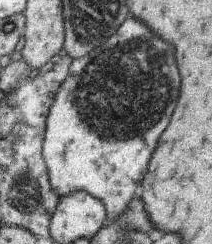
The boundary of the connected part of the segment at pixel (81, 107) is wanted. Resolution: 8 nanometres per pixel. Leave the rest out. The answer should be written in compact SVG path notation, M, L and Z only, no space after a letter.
M128 18L124 26L106 42L106 46L100 46L86 58L74 60L70 76L66 78L52 106L44 144L50 180L60 200L68 194L84 190L106 204L110 222L118 222L118 218L128 212L130 200L136 198L134 192L138 182L144 178L158 140L172 120L178 96L180 72L176 64L176 48L154 34L138 18Z

